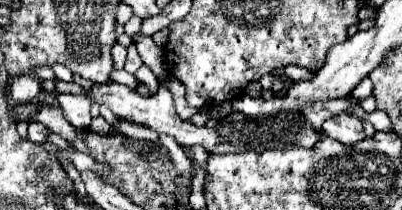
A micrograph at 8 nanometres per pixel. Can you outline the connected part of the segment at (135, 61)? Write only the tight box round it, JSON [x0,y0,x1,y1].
[126,44,142,74]

